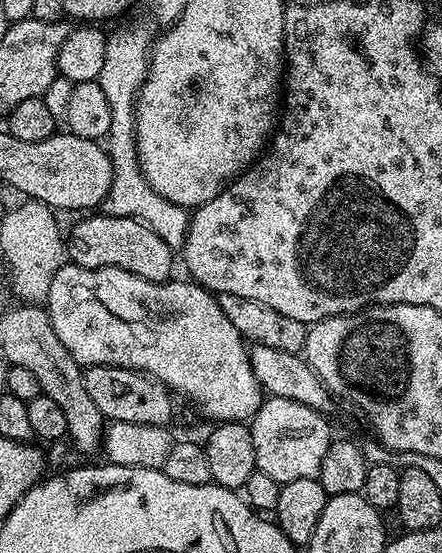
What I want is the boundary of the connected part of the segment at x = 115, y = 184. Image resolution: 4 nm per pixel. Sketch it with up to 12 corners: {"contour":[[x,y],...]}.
{"contour":[[157,28],[107,38],[98,83],[111,108],[101,144],[113,179],[101,209],[182,250],[188,210],[139,171],[135,102]]}

